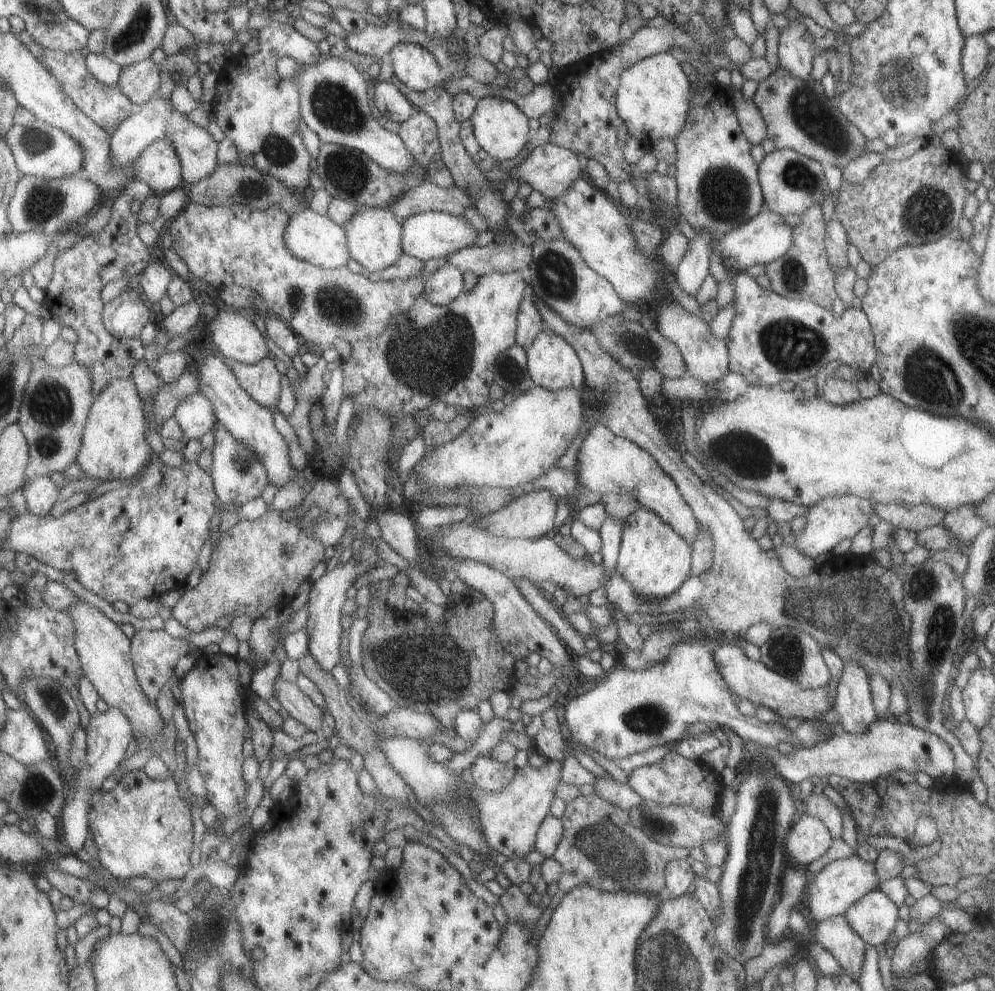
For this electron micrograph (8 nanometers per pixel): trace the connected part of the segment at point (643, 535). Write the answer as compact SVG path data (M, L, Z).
M638 506L623 519L623 530L616 556L615 574L645 600L665 598L690 576L690 545L673 532L657 514Z

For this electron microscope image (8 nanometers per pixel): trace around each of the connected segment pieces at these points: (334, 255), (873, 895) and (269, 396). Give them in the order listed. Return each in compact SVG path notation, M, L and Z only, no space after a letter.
M310 207L292 215L288 229L285 230L285 244L293 256L328 269L345 266L352 258L345 227L333 222L329 215L317 214Z
M878 888L853 902L843 918L867 946L884 944L897 924L897 907Z
M272 355L255 364L237 362L230 358L224 358L224 360L235 372L241 386L261 403L261 406L273 408L279 404L283 378L277 370L277 362Z

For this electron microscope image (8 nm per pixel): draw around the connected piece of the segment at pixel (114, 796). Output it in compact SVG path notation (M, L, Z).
M143 769L130 771L113 790L97 790L91 798L92 810L89 816L93 840L98 849L97 863L107 869L115 878L149 878L155 882L163 880L183 881L192 869L193 818L191 808L180 795L173 777L165 780L151 780Z

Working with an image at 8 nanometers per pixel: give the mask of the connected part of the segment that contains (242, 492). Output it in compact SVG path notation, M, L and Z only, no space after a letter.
M219 423L213 430L213 434L215 443L209 471L212 474L213 484L220 502L223 506L225 504L243 505L254 498L259 498L271 482L259 456L255 452L251 452L244 442L239 442L225 426L221 426Z

